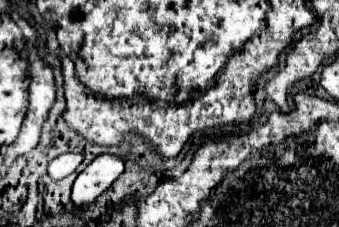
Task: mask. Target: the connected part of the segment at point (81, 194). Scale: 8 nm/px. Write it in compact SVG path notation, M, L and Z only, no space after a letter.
M111 154L97 156L75 180L71 190L71 202L77 208L89 208L97 196L101 196L123 172L123 160Z

